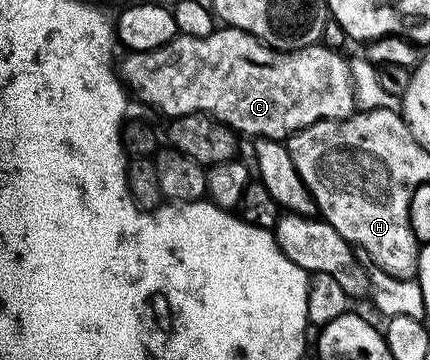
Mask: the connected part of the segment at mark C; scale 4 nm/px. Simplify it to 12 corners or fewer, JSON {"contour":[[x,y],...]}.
{"contour":[[243,30],[127,52],[168,119],[283,140],[356,113],[350,61]]}

